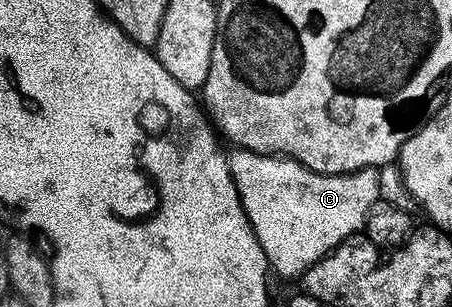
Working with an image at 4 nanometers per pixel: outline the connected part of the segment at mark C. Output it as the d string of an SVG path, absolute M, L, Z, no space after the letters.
M234 149L229 152L228 158L234 184L244 205L244 213L266 253L273 274L283 275L286 279L297 280L313 263L337 249L348 236L359 234L366 226L368 209L372 209L380 197L380 171L376 167L365 167L351 171L348 175L321 175L319 171L308 169L295 159L277 155L257 155L254 151Z

